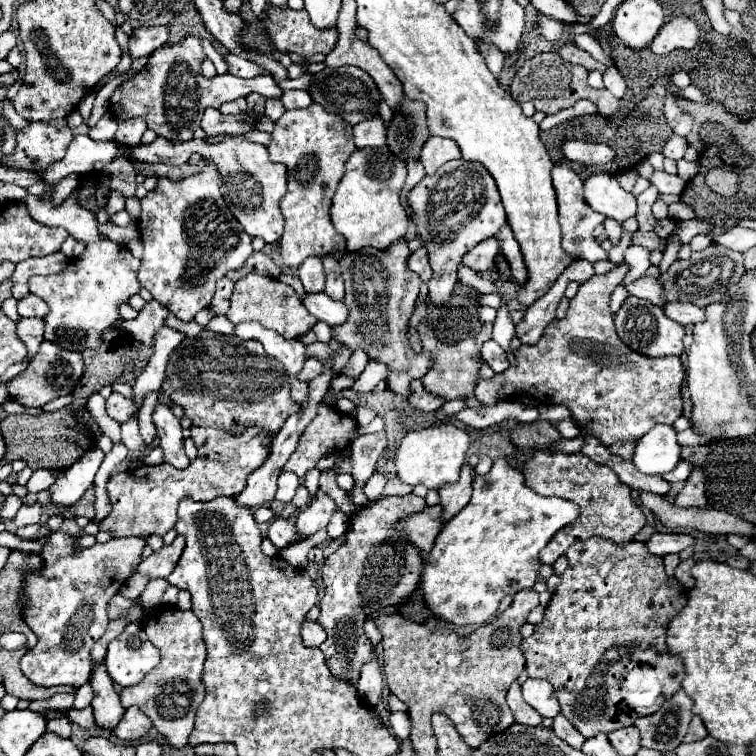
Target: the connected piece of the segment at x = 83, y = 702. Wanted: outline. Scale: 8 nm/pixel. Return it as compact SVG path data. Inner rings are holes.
M86 682L82 688L78 688L76 692L76 702L74 708L86 708L92 702L92 686Z

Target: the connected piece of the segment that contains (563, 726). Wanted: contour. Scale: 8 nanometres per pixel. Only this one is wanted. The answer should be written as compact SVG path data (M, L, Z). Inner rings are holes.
M562 714L554 718L554 728L552 730L554 730L554 734L560 740L564 740L566 744L570 744L576 750L580 750L582 748L582 742L586 740L582 734L578 734L578 730L574 730L574 726L570 726L570 722Z

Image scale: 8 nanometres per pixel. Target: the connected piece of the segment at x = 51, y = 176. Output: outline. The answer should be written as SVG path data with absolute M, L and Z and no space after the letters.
M88 134L74 136L66 156L46 170L36 170L46 184L58 184L70 174L92 174L108 166L116 156L122 156L116 142L96 142Z

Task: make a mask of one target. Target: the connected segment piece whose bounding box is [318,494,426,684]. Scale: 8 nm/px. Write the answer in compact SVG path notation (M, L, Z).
M384 496L372 506L366 506L352 514L348 520L346 542L326 558L322 566L324 596L320 598L318 622L326 630L328 638L320 646L326 656L326 664L332 674L354 684L360 676L360 668L374 656L370 642L364 634L364 622L368 614L386 606L396 606L408 598L420 580L422 552L408 542L400 532L394 532L394 524L406 520L406 516L422 512L424 498L408 496Z

